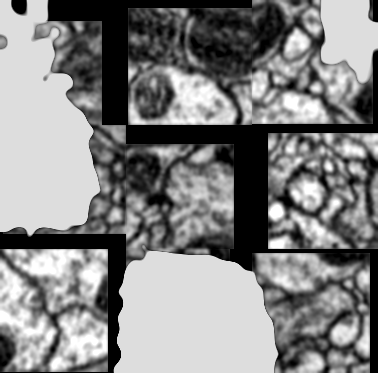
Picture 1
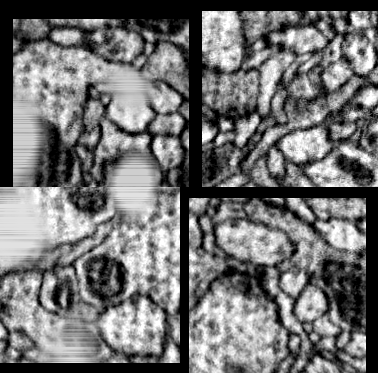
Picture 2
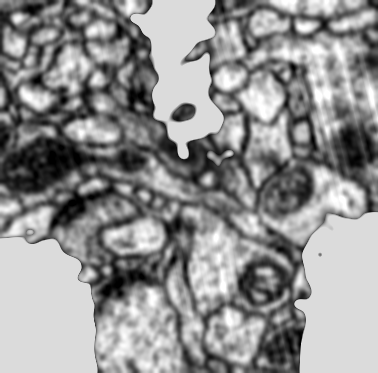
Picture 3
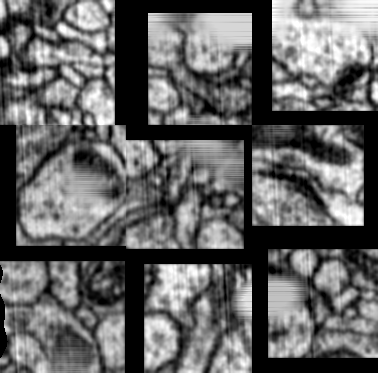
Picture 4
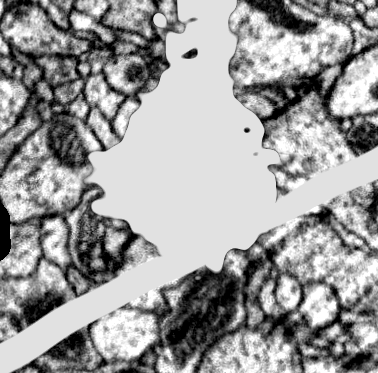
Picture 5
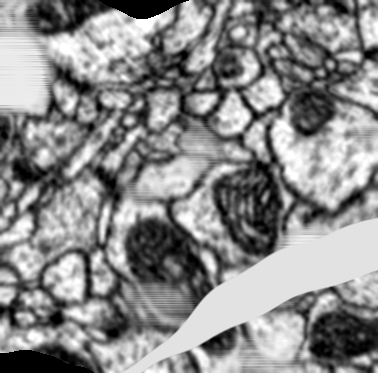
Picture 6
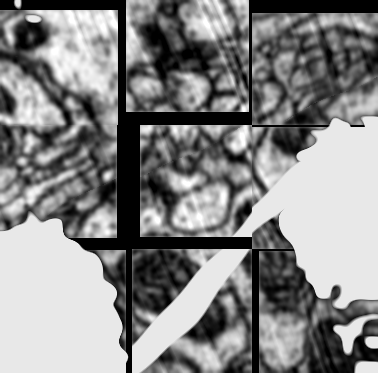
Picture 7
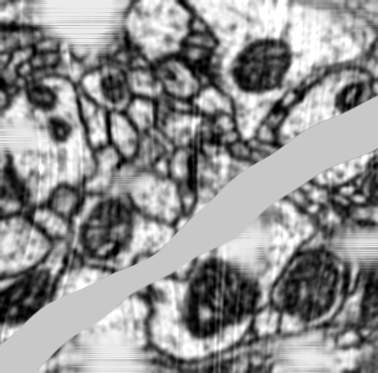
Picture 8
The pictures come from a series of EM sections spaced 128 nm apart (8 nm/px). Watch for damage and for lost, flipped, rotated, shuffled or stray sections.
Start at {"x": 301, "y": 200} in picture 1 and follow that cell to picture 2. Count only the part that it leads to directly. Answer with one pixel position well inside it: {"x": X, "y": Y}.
{"x": 357, "y": 49}

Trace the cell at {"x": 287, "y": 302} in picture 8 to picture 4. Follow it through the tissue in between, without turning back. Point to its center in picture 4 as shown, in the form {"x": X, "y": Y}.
{"x": 332, "y": 278}

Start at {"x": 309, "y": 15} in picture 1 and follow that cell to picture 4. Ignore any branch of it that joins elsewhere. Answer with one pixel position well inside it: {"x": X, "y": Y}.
{"x": 305, "y": 260}

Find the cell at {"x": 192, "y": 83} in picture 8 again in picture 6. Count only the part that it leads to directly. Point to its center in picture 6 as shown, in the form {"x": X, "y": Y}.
{"x": 164, "y": 102}

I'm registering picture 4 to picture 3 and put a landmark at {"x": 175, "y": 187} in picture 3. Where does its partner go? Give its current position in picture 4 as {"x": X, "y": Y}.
{"x": 197, "y": 196}

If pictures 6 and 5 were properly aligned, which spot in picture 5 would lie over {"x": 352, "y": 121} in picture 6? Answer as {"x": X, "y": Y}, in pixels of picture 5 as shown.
{"x": 24, "y": 142}

